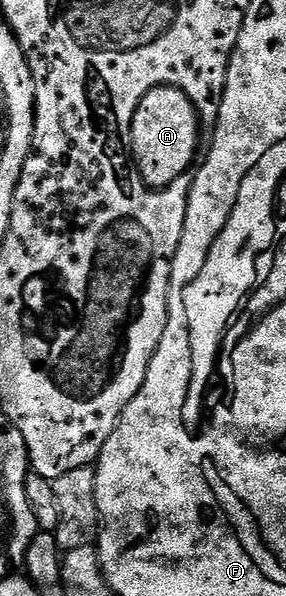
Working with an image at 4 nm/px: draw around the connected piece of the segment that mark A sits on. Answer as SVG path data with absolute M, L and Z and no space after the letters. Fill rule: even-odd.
M157 86L141 99L130 132L131 151L141 179L148 187L162 190L191 170L202 126L197 109L183 90L174 86Z

